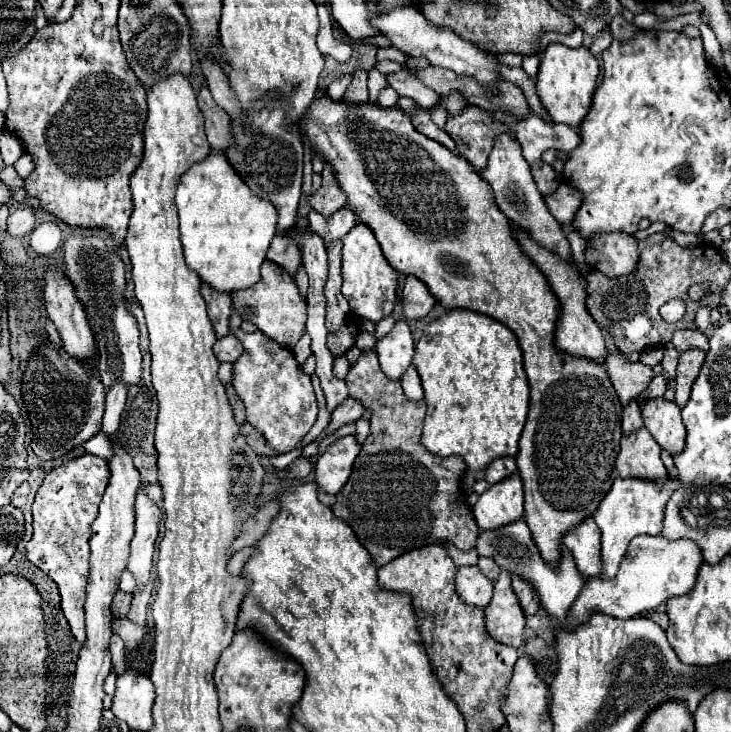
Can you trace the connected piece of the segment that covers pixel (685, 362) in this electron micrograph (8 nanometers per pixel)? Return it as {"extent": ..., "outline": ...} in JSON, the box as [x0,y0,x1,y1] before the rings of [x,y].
{"extent":[675,349,705,407],"outline":[[[689,349],[681,353],[679,365],[677,365],[677,377],[675,377],[675,403],[679,407],[685,407],[691,395],[691,387],[699,375],[699,369],[705,361],[705,351]]]}

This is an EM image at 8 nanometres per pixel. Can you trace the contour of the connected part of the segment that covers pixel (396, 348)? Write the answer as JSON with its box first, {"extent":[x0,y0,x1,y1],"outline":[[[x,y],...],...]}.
{"extent":[375,321,415,379],"outline":[[[397,321],[395,327],[377,341],[375,351],[379,355],[381,371],[389,379],[399,379],[411,365],[411,345],[415,345],[415,341],[411,341],[411,331],[405,321]]]}

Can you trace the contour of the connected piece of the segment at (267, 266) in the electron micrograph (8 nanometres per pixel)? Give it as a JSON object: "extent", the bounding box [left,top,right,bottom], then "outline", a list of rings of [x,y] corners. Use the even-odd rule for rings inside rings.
{"extent":[233,261,307,349],"outline":[[[263,261],[261,267],[261,281],[249,289],[235,291],[233,295],[233,309],[245,319],[255,323],[267,337],[275,339],[279,345],[291,349],[301,335],[305,333],[305,319],[307,319],[307,301],[299,295],[295,279],[281,271],[275,263]]]}

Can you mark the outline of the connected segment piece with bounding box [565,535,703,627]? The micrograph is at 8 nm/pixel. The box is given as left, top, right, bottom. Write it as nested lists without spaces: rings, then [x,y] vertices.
[[[661,535],[635,537],[629,543],[629,549],[613,579],[591,577],[585,581],[581,595],[577,595],[575,603],[571,605],[567,613],[565,627],[577,627],[579,623],[585,623],[593,615],[593,611],[611,615],[617,619],[631,619],[637,615],[647,615],[647,611],[657,609],[669,597],[689,593],[695,585],[701,563],[703,563],[701,549],[693,541],[687,541],[687,539],[667,541]]]

